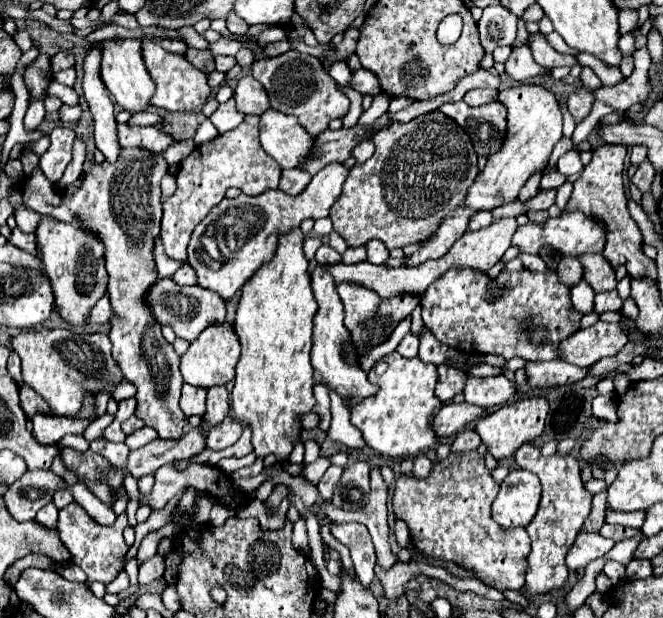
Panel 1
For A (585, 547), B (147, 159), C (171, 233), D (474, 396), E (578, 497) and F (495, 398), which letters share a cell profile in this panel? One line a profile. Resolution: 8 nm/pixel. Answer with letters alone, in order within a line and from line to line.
A
B
C
D F
E

